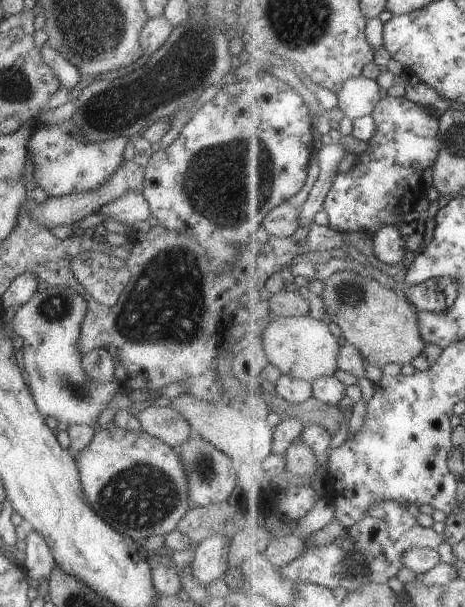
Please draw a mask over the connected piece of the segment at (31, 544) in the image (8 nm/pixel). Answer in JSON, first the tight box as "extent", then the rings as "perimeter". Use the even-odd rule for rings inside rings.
{"extent":[24,526,57,582],"perimeter":[[[27,526],[27,530],[29,530],[29,534],[26,539],[24,568],[26,575],[31,580],[41,582],[46,578],[49,579],[53,568],[57,566],[56,561],[43,537],[32,527]]]}

